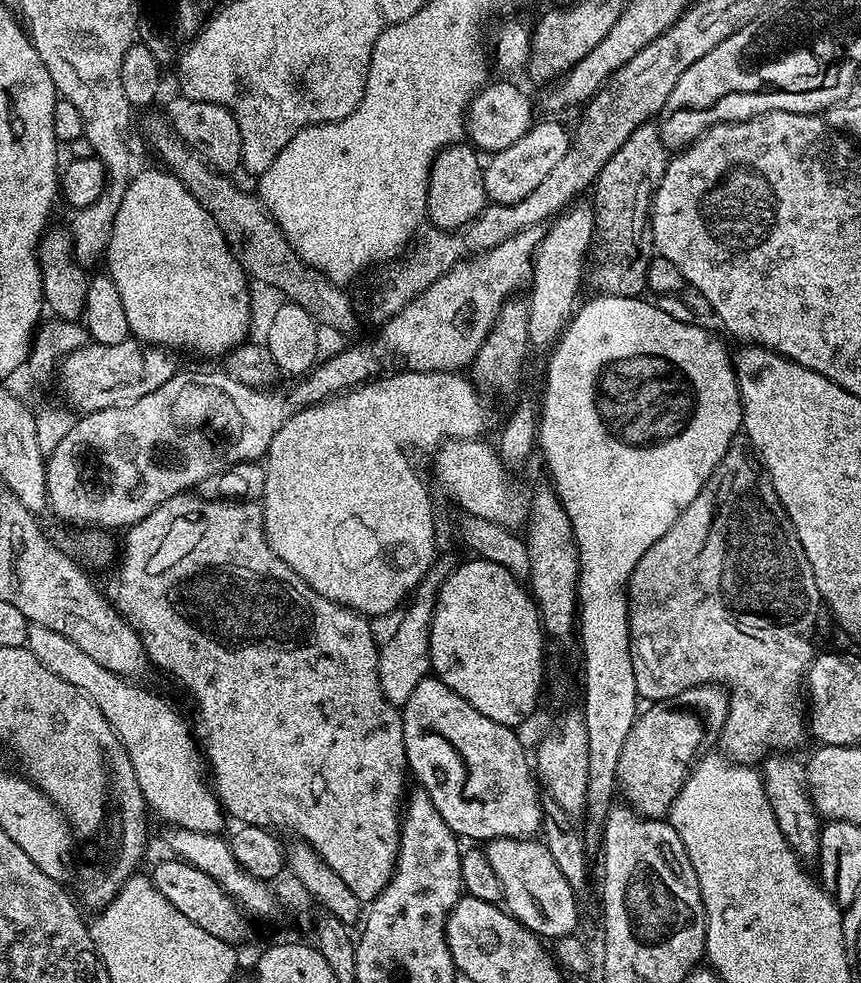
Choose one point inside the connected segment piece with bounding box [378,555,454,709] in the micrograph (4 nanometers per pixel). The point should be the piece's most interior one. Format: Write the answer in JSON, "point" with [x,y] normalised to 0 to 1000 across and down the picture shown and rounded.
{"point":[470,671]}

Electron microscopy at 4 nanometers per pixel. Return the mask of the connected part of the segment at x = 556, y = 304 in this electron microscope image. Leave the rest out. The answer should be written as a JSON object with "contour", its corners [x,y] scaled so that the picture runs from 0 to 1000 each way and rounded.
{"contour":[[[671,209],[656,213],[642,223],[619,264],[612,322],[617,351],[621,355],[640,353],[649,345],[670,308],[681,258],[684,259],[691,243],[691,215],[686,209]]]}

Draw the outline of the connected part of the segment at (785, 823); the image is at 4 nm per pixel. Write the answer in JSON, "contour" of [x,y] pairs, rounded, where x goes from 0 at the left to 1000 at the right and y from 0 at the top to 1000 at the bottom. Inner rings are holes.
{"contour":[[[893,767],[885,774],[885,792],[887,807],[894,816],[894,824],[899,824],[899,832],[904,836],[904,844],[908,844],[908,852],[928,871],[930,876],[951,872],[954,831],[938,809],[938,786],[933,772],[923,773],[920,767]]]}

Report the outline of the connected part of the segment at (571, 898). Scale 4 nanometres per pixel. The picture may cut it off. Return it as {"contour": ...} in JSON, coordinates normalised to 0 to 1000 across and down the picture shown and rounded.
{"contour":[[[626,854],[568,855],[561,869],[568,875],[574,889],[578,891],[578,897],[582,898],[584,923],[595,929],[600,938],[628,954],[656,953],[670,947],[669,939],[674,936],[674,924],[669,921],[671,909],[657,897],[653,885],[648,885],[647,878]]]}

